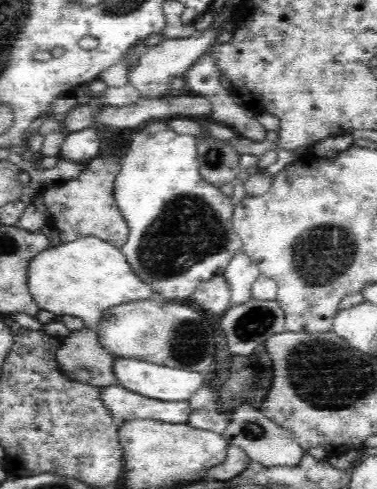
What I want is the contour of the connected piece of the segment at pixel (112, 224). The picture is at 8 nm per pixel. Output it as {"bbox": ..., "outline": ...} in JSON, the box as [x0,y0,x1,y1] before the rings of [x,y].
{"bbox":[44,156,128,248],"outline":[[[97,156],[86,161],[86,167],[77,177],[62,181],[56,187],[48,187],[48,191],[44,193],[44,205],[50,211],[61,243],[68,243],[79,236],[96,236],[119,248],[126,243],[128,223],[121,215],[113,196],[113,185],[120,168],[121,159],[118,156]]]}

